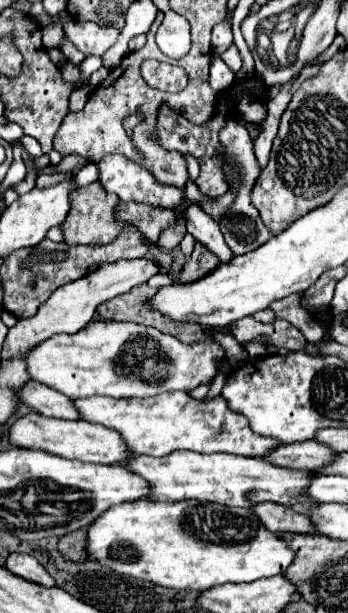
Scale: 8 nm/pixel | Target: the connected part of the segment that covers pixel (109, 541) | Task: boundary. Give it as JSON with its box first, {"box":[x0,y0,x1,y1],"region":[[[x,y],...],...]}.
{"box":[87,501,295,591],"region":[[[135,501],[121,503],[107,509],[95,523],[87,529],[87,553],[123,575],[151,581],[169,589],[197,589],[205,591],[223,583],[251,583],[261,577],[273,577],[285,573],[291,565],[295,553],[287,547],[283,537],[265,529],[259,517],[251,509],[225,507],[209,501]]]}

